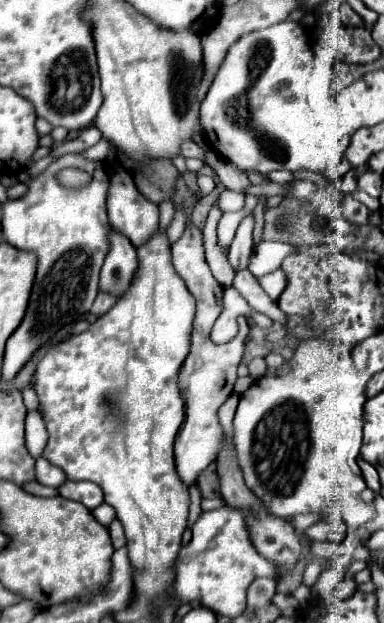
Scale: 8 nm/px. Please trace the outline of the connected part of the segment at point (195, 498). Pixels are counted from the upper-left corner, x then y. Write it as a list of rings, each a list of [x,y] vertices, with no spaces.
[[[196,486],[189,487],[190,495],[190,506],[189,506],[189,516],[187,521],[187,527],[192,528],[193,524],[196,522],[197,518],[200,516],[201,509],[201,494]]]

